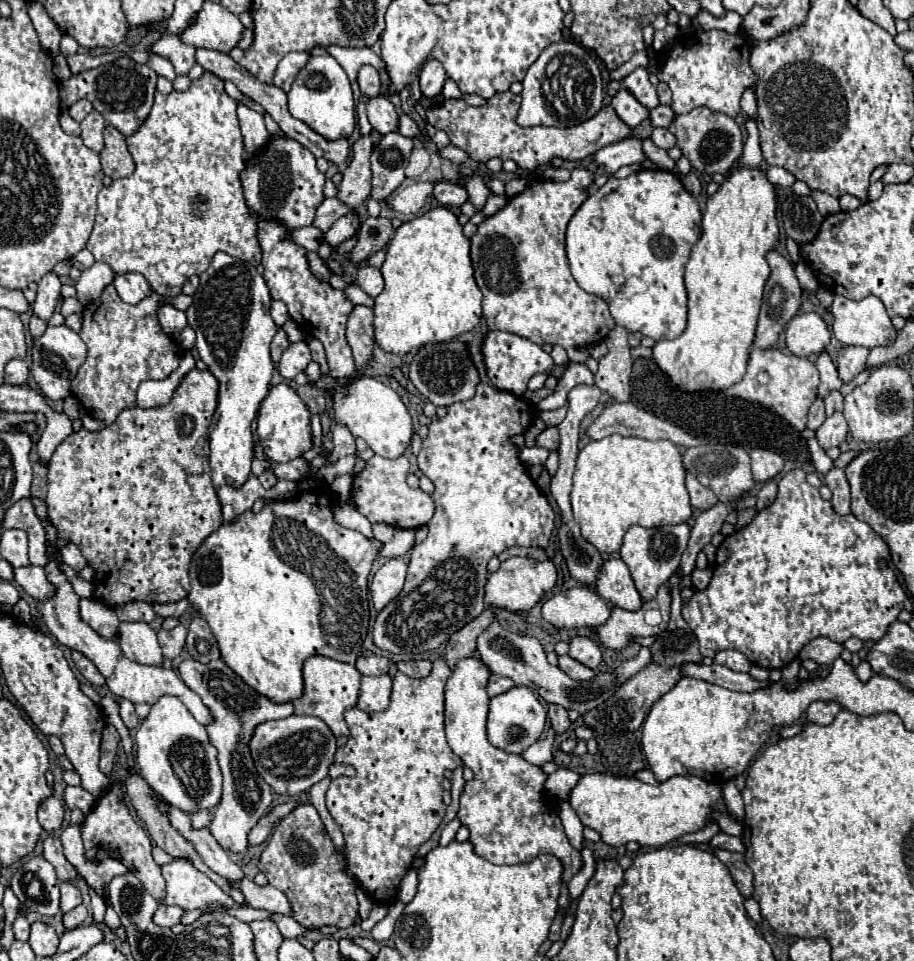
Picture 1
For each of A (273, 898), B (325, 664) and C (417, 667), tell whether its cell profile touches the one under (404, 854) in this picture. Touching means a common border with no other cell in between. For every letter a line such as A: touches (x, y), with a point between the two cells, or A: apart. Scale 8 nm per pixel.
A: apart
B: touches (345, 719)
C: touches (416, 678)

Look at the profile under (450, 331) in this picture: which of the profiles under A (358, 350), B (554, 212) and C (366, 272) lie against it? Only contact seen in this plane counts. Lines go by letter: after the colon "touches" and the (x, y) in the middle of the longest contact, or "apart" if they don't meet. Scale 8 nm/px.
A: touches (372, 325)
B: touches (475, 281)
C: touches (383, 283)

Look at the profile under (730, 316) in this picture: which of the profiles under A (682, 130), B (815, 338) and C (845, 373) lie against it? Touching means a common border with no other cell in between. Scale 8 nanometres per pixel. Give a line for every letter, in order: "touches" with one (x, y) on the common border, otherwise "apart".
A: touches (731, 169)
B: apart
C: apart

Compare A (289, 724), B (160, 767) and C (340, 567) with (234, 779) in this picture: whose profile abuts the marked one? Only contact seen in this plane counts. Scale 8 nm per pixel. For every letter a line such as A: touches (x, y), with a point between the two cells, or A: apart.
A: touches (251, 755)
B: touches (218, 765)
C: touches (251, 686)

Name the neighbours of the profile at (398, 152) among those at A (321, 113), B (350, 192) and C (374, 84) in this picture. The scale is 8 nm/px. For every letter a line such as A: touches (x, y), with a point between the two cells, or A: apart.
A: apart
B: touches (370, 164)
C: apart

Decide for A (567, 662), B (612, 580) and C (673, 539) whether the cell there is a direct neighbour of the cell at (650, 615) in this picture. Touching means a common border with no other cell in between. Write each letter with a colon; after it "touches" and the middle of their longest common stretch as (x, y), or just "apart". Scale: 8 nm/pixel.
A: apart
B: touches (628, 610)
C: touches (656, 593)

